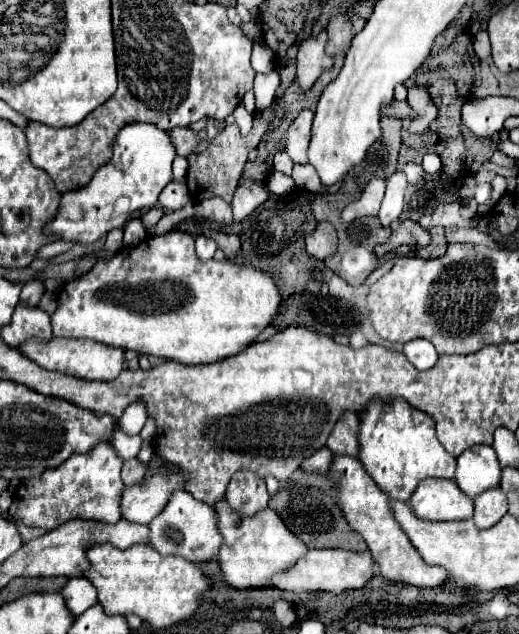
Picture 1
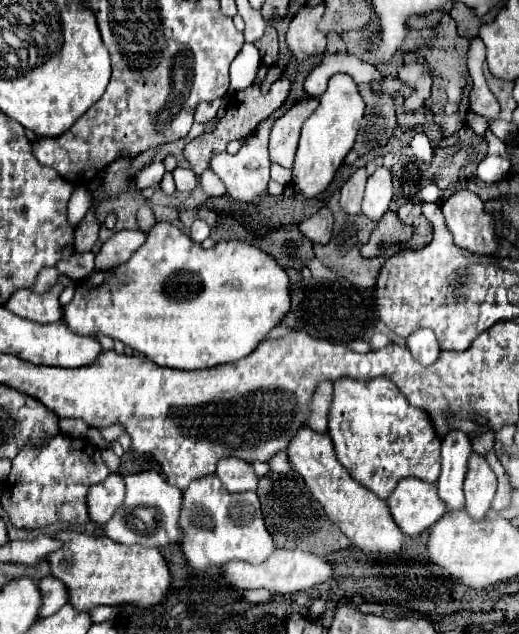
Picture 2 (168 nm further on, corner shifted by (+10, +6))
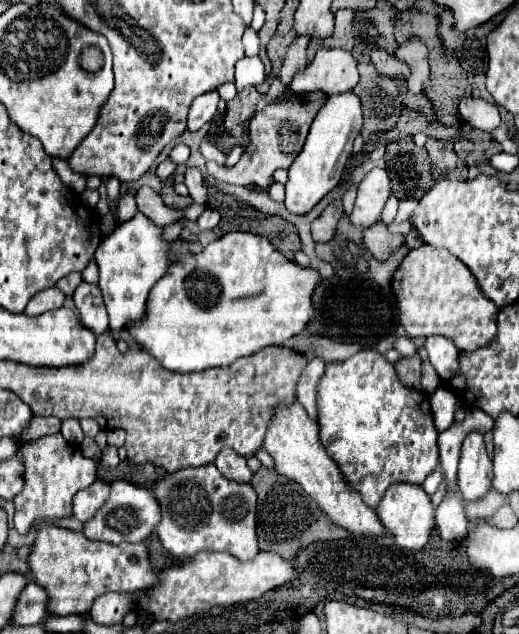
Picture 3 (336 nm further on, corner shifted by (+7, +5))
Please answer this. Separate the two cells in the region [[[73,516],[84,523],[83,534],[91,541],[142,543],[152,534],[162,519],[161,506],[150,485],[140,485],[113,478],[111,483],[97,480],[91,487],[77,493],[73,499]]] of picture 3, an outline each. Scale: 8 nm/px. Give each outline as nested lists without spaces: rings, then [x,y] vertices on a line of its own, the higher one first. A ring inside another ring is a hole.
[[[113,478],[106,505],[97,511],[92,521],[84,523],[82,533],[91,541],[104,541],[112,545],[124,542],[142,543],[156,534],[156,527],[160,525],[161,519],[161,506],[152,486]]]
[[[97,480],[91,487],[77,493],[73,499],[73,516],[78,521],[88,523],[96,517],[97,511],[106,505],[110,497],[110,483]]]

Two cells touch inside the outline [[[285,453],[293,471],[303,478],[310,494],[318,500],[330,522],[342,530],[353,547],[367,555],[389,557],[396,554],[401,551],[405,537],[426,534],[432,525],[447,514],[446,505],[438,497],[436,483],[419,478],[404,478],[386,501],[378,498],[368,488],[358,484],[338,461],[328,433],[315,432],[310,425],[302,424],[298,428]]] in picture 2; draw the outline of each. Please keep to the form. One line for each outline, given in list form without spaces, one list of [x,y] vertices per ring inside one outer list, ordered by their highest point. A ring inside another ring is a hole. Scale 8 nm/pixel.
[[[302,424],[294,433],[285,453],[293,471],[303,478],[310,494],[318,500],[330,522],[342,530],[353,547],[367,555],[382,557],[401,551],[405,534],[396,526],[385,500],[378,498],[349,475],[346,467],[338,461],[328,433],[315,432],[310,425]]]
[[[409,477],[400,480],[385,502],[396,526],[405,534],[405,537],[409,538],[426,534],[432,525],[447,514],[446,505],[438,497],[436,483],[426,482],[419,478]]]

